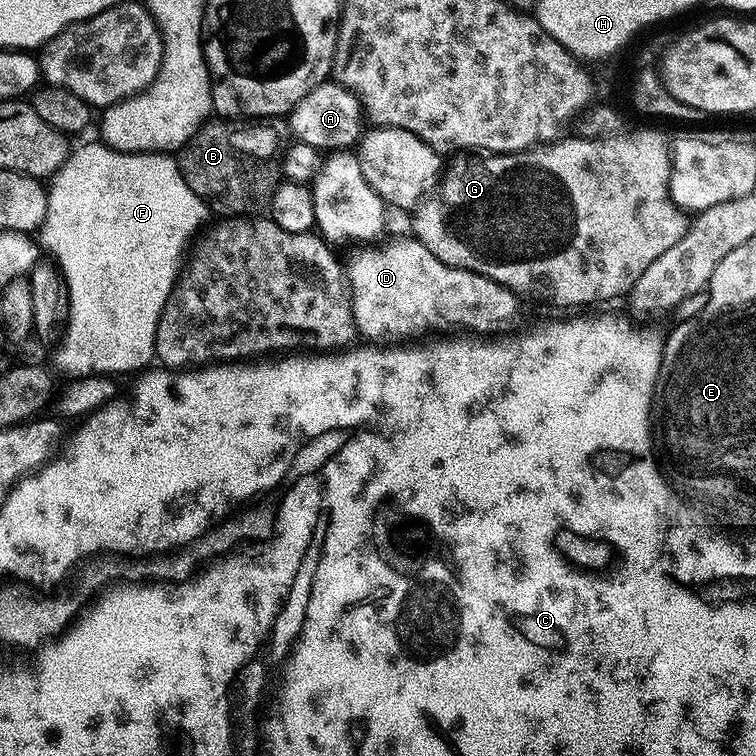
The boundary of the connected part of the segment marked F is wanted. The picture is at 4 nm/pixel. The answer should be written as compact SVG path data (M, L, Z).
M103 142L95 143L73 147L64 165L51 177L46 188L46 218L38 230L39 243L46 252L48 247L66 289L68 333L56 352L56 360L76 378L116 372L139 373L151 365L148 363L153 363L158 318L182 271L186 253L193 243L192 235L210 216L208 207L190 190L179 163L171 155L115 152Z

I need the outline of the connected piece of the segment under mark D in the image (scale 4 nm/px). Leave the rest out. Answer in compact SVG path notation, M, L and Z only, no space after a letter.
M415 238L396 240L385 248L372 246L361 249L352 261L347 261L348 285L352 291L354 322L357 333L365 341L376 346L385 345L386 336L400 336L407 341L420 332L420 328L465 328L468 332L477 332L477 337L492 338L495 332L504 332L516 320L516 311L520 304L517 293L512 289L494 282L477 272L465 268L455 268L442 262L422 242Z

